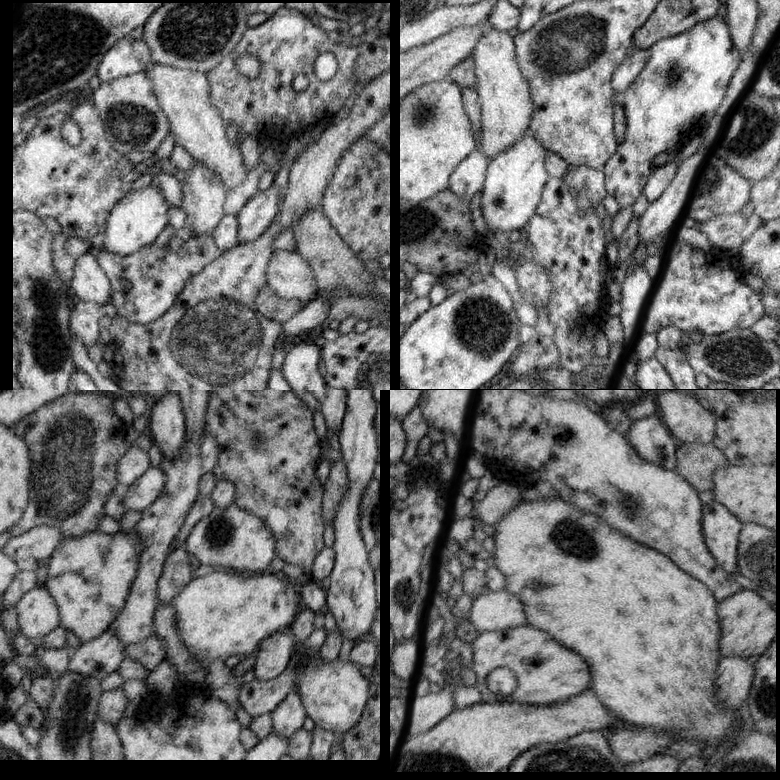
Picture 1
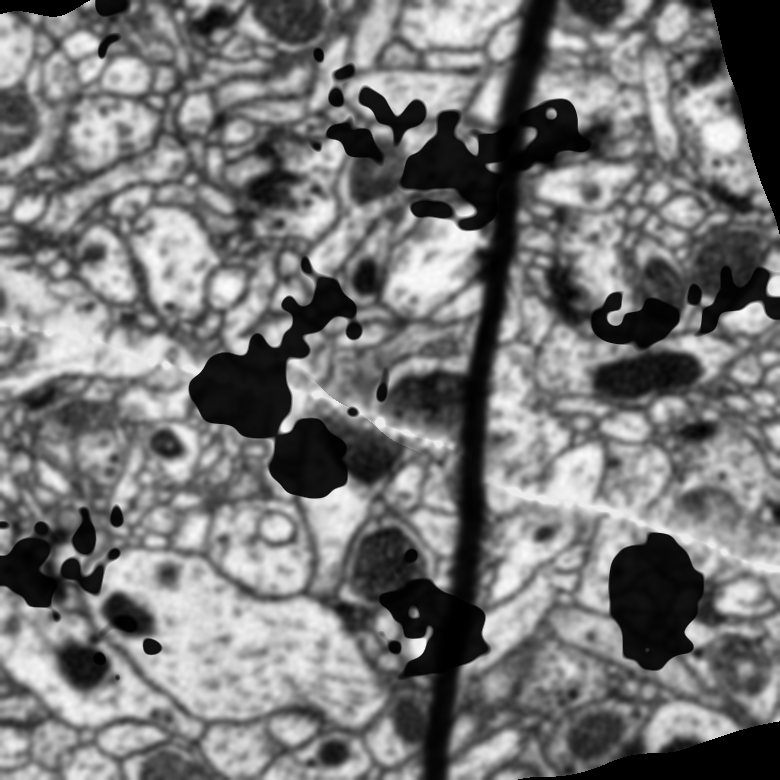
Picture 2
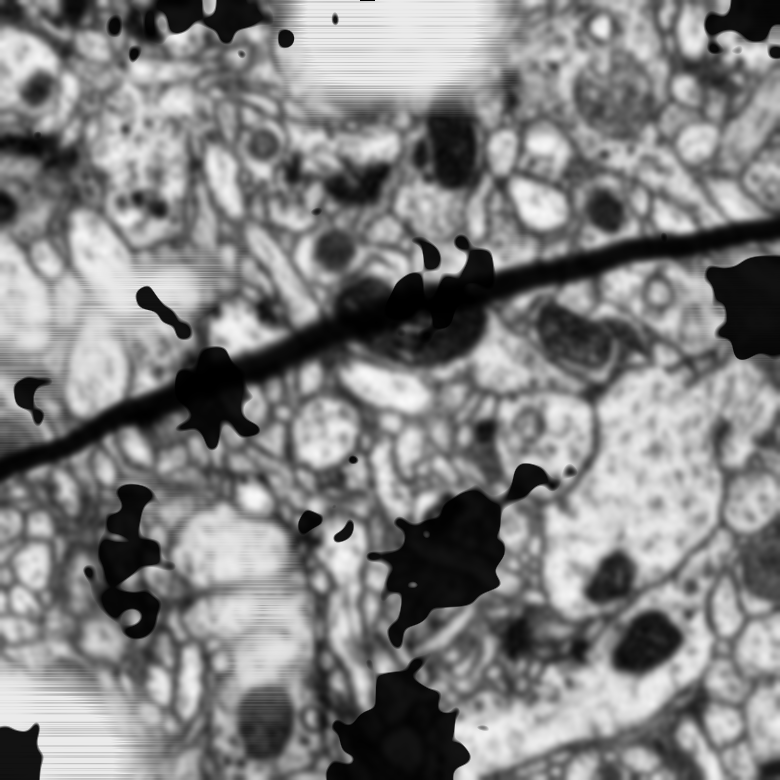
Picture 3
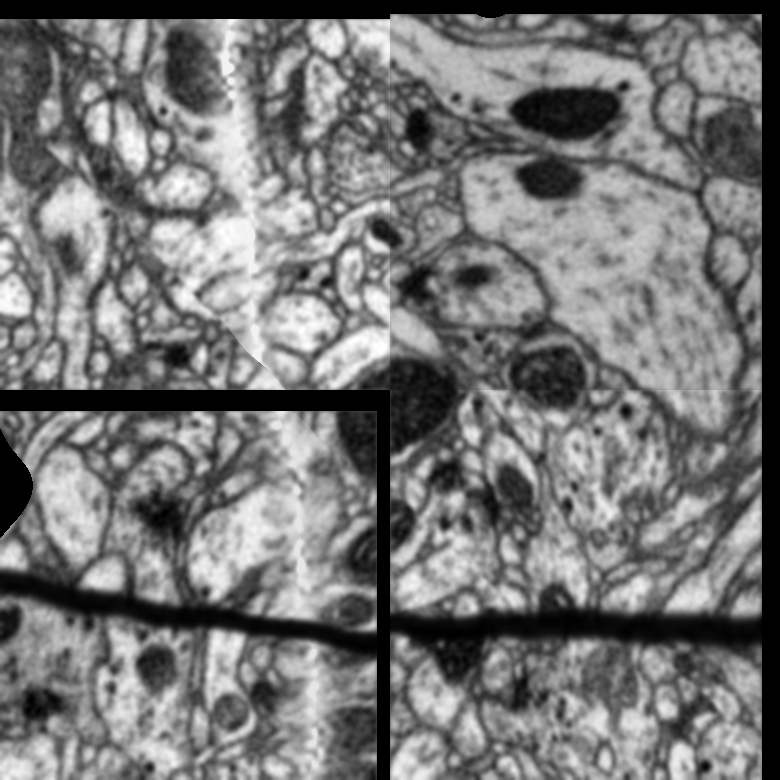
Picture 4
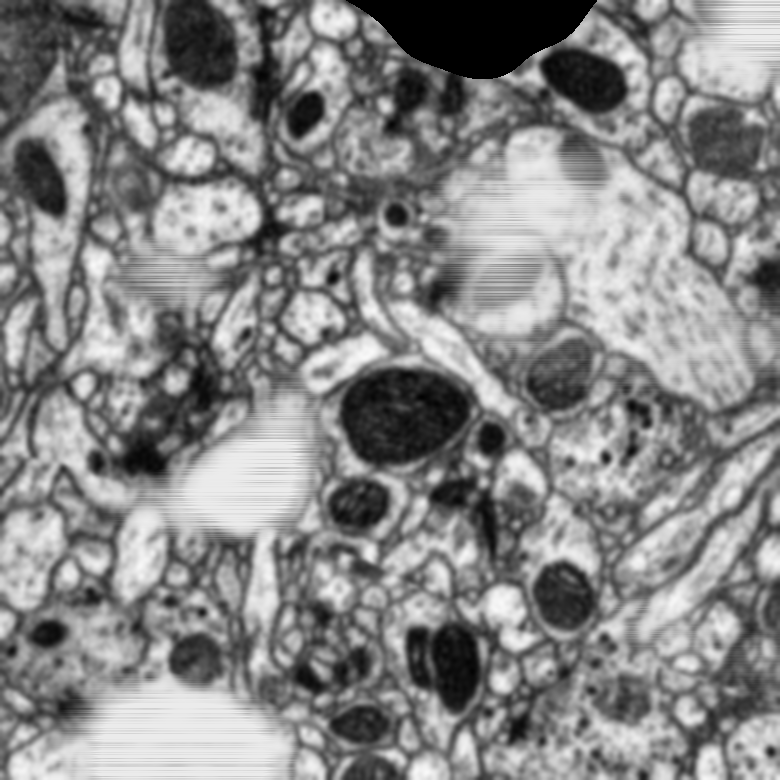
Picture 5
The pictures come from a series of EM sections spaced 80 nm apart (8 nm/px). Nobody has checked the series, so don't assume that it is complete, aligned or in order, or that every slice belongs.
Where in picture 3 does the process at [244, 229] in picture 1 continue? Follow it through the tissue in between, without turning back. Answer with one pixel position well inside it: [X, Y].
[667, 216]

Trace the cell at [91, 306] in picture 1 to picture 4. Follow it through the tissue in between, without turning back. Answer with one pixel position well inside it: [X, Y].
[497, 671]

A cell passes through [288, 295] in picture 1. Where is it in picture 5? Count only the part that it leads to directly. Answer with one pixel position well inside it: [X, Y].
[677, 638]

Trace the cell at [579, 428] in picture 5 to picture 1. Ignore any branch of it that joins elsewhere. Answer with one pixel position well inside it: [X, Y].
[288, 43]

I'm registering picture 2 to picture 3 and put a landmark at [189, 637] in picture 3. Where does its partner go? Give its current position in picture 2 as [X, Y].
[78, 237]

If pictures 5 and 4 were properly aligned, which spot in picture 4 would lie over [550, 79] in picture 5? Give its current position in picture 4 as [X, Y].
[519, 116]

